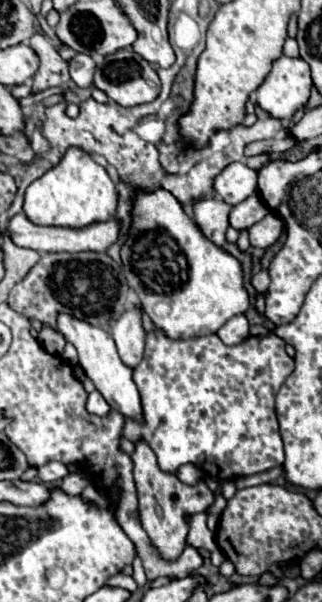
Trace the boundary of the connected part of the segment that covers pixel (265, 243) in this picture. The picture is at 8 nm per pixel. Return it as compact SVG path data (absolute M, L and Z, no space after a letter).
M270 212L250 228L250 244L256 248L268 248L280 238L280 234L282 234L282 220Z

